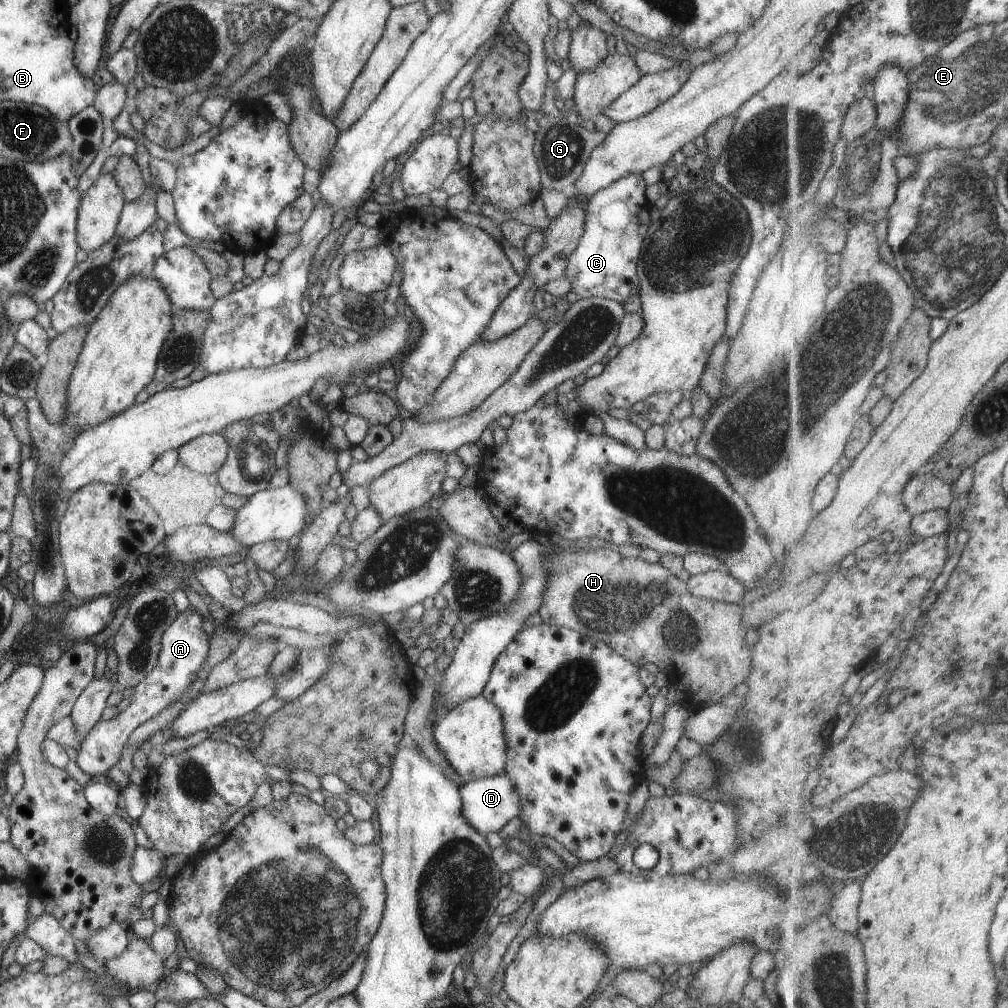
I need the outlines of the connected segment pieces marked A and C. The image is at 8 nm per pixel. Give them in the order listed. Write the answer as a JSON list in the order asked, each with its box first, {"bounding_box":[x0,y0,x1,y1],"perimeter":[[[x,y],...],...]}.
[{"bounding_box":[76,606,209,779],"perimeter":[[[188,606],[183,612],[177,613],[171,624],[165,628],[160,638],[155,666],[132,688],[127,708],[118,712],[118,716],[112,720],[97,721],[81,740],[76,752],[76,764],[85,774],[94,779],[104,778],[106,772],[117,765],[122,750],[127,746],[129,733],[175,699],[183,697],[181,693],[193,682],[208,651],[209,635],[203,632],[202,623],[202,616]]]},{"bounding_box":[563,173,652,304],"perimeter":[[[627,173],[608,184],[605,188],[597,189],[586,204],[582,233],[575,250],[568,254],[563,276],[569,280],[571,290],[579,299],[603,297],[623,304],[632,290],[637,288],[639,281],[636,275],[637,258],[647,227],[652,221],[649,217],[651,205],[645,198],[646,184],[641,173]]]}]

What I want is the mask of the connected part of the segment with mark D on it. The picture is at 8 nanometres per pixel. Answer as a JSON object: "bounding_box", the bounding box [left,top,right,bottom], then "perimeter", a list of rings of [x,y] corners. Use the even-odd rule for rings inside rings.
{"bounding_box":[458,773,520,834],"perimeter":[[[501,773],[492,777],[481,777],[458,785],[461,801],[460,813],[463,818],[480,834],[498,830],[520,811],[519,795],[514,784]]]}

